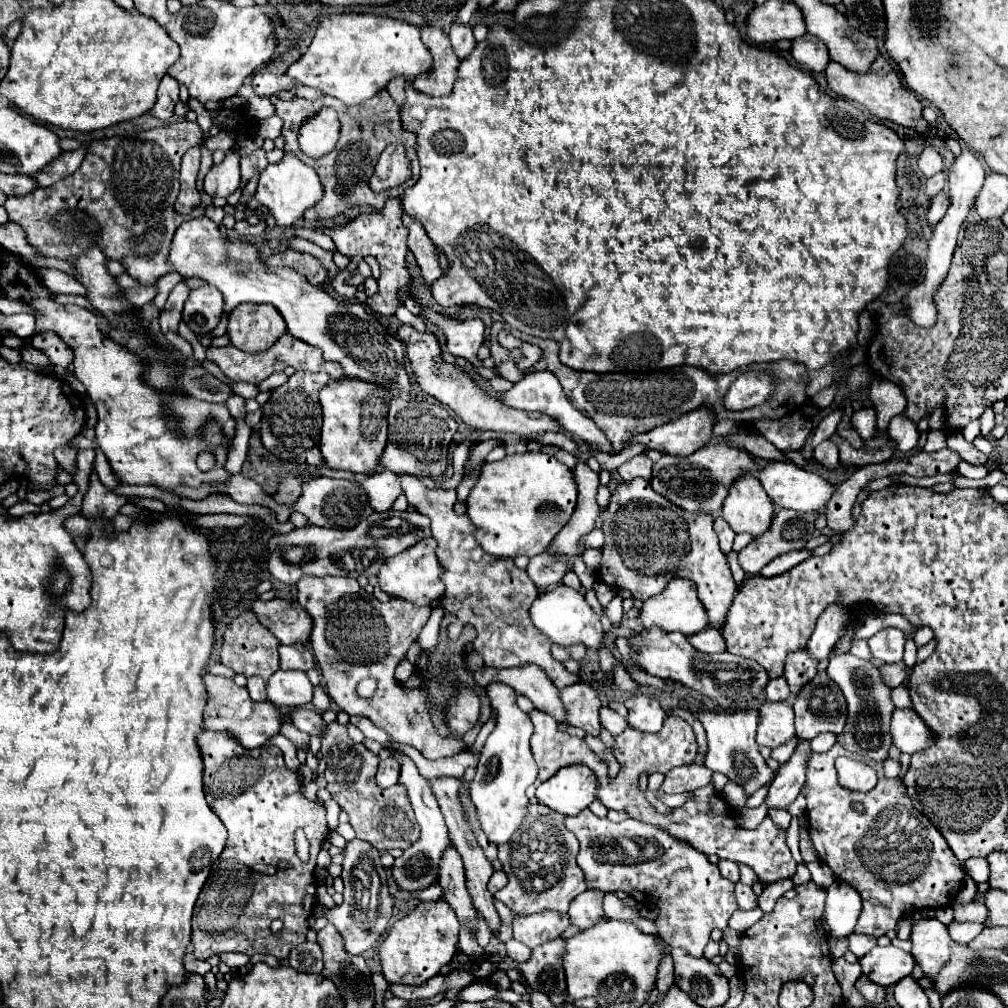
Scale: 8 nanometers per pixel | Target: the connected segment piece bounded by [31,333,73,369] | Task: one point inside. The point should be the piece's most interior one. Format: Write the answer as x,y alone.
51,345

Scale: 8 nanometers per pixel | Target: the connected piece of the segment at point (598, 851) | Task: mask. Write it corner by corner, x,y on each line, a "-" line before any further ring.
589,809
581,811
575,817
567,817
565,825
569,831
573,831
579,839
579,857
577,865
585,871
587,887
589,889
601,889
605,893
609,891
623,891
627,895
633,895
635,901
653,905
659,909
659,915
655,919
655,925
659,929
659,935
669,947
683,947
693,957
703,955
703,947
709,943
709,933
713,929
725,929
729,917
737,909
733,883
725,879
717,865
709,863
707,855
699,853
697,849
689,847
687,843
679,843
679,839
673,839
667,831
661,831
657,827
651,827
647,823
625,819
621,823
613,823
609,819
599,819

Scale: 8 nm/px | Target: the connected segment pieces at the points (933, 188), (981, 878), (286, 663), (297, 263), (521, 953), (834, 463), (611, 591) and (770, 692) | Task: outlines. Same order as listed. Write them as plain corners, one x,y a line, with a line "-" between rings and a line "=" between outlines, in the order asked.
937,173
937,175
933,175
929,181
927,181
927,195
933,199
939,191
943,191
945,189
945,173
=
971,858
963,863
967,874
975,882
986,882
990,876
989,863
986,858
=
301,643
279,645
279,657
281,657
281,669
309,671
315,667
315,657
313,657
311,649
307,649
=
281,251
269,259
265,259
267,265
271,267
279,267
279,265
289,265
293,269
297,269
299,273
303,273
311,283
319,285
327,279
327,269
319,263
319,259
315,259
313,255
307,253
299,253
299,251
=
514,938
506,942
507,955
517,963
523,963
529,959
531,949
522,943
517,943
=
823,441
815,447
815,453
813,457
825,467
825,469
831,469
831,471
839,471
843,465
841,465
841,459
839,459
839,449
833,441
=
596,581
593,584
592,589
596,593
596,596
600,602
600,604
605,608
608,603
614,598
614,596
617,594
616,589
604,584
599,583
599,581
=
783,677
771,679
765,687
765,693
767,693
767,701
787,701
791,697
791,691

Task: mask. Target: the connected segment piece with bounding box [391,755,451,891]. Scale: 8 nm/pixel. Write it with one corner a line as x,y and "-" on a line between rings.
397,755
397,759
399,759
399,765
401,765
399,783
405,785
407,791
409,791
409,799
411,799
413,811
415,811
419,827
421,827
421,835
419,835
417,843
413,843
413,847
405,849
403,855
395,859
395,863
391,867
391,877
393,877
393,881
399,889
419,891
419,889
425,889
425,887
435,885
439,881
439,861
441,861
441,855
445,853
445,849
451,845
451,841
449,841
449,833
447,833
447,827
445,827
445,819
441,815
439,803
429,789
429,781
419,775
415,763
409,757

